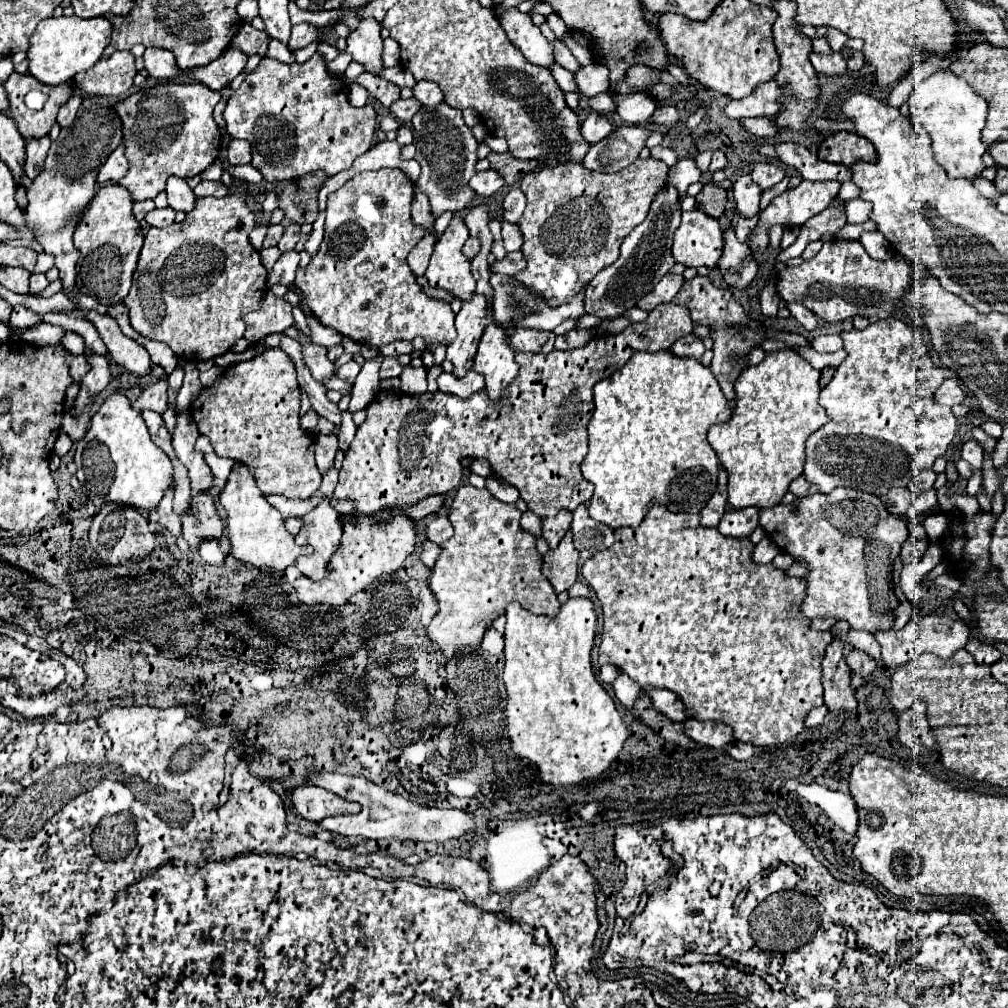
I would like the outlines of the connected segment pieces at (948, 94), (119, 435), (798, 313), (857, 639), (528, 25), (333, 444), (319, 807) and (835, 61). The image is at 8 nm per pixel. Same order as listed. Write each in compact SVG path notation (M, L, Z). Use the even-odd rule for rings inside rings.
M940 69L914 87L908 105L912 125L920 125L928 131L932 139L934 159L946 169L950 177L974 179L982 173L982 155L986 151L986 145L980 139L980 131L986 121L988 105L964 79L956 77L952 71Z
M112 393L108 395L98 411L94 413L90 421L90 429L84 435L84 439L76 441L76 453L74 453L74 463L78 467L78 481L82 483L82 491L86 497L98 497L100 501L108 503L120 503L120 505L130 505L138 507L140 511L148 513L152 507L156 507L168 487L172 487L172 463L166 457L166 453L156 447L150 439L148 427L144 425L144 419L136 409L132 409L130 399L122 393Z
M786 303L786 307L790 309L792 317L796 317L798 323L800 323L804 329L808 329L808 331L816 331L818 321L816 321L816 317L814 317L812 311L808 311L804 305L798 305L798 303Z
M850 629L850 633L848 633L846 639L850 641L850 645L854 649L862 649L864 653L868 653L876 661L880 659L880 645L878 645L878 641L874 639L872 633L868 633L868 631L852 631Z
M494 5L494 11L496 11L508 39L524 53L524 57L530 63L542 65L542 67L550 67L554 63L552 47L550 47L548 39L532 23L528 13L520 13L516 7L500 9L498 5Z
M334 435L316 437L316 463L322 473L326 473L332 467L336 451L338 451L338 439Z
M298 785L292 791L292 805L308 821L320 821L324 817L336 817L340 813L354 815L360 811L358 803L348 803L336 793L328 793L316 785Z
M810 53L810 63L816 69L818 75L828 75L828 77L838 77L838 75L846 75L846 61L842 59L840 53L834 53L832 57L822 57L816 53Z

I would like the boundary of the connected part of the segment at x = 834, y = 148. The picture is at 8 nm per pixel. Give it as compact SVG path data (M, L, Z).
M838 131L828 135L818 147L818 157L822 161L852 165L854 161L872 161L876 157L874 145L852 131Z

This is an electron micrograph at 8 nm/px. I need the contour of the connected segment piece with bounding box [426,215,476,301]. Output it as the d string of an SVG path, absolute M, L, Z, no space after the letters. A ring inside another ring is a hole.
M454 215L446 231L438 237L426 269L426 279L432 287L446 289L462 301L470 299L476 289L476 281L470 273L470 259L462 253L466 239L468 227L462 217Z

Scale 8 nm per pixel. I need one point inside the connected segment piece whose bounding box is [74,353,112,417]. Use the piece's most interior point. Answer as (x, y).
(98, 377)

